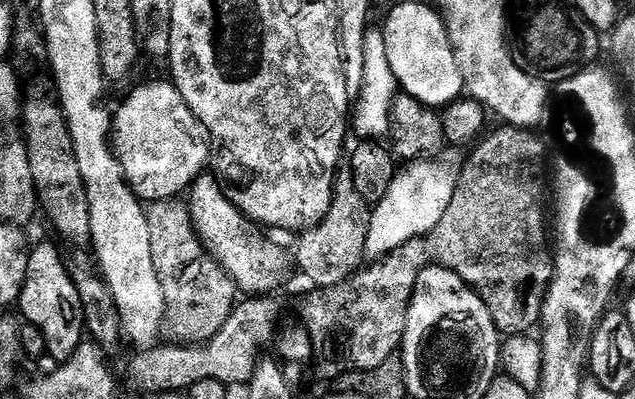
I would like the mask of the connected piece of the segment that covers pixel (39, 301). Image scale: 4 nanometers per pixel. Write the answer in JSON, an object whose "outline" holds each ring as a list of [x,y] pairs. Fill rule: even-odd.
{"outline":[[[40,244],[31,249],[28,253],[28,269],[24,278],[24,285],[20,291],[20,298],[18,301],[18,309],[25,321],[33,324],[38,330],[42,332],[45,338],[45,346],[47,348],[47,355],[53,356],[56,362],[63,362],[70,359],[75,351],[78,350],[80,344],[86,340],[84,335],[84,312],[86,306],[80,300],[80,292],[76,288],[75,282],[72,281],[72,273],[69,265],[64,265],[64,260],[60,257],[60,252],[52,244]]]}

